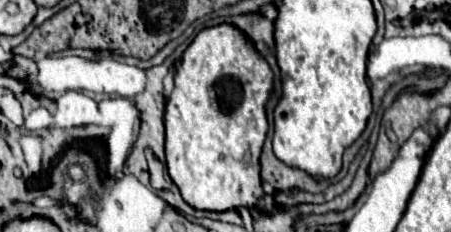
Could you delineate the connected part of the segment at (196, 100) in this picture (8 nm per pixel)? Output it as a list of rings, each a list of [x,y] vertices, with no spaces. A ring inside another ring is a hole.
[[[221,23],[215,27],[203,29],[197,33],[193,43],[185,49],[185,53],[181,57],[181,65],[177,67],[177,73],[175,73],[175,87],[173,87],[167,107],[165,107],[165,155],[167,155],[169,175],[171,175],[173,183],[179,187],[183,199],[191,207],[207,209],[207,211],[223,211],[223,209],[231,209],[231,207],[247,207],[247,209],[255,207],[257,195],[263,193],[263,185],[261,185],[261,177],[259,177],[259,155],[261,155],[265,135],[269,131],[265,105],[267,105],[271,93],[273,93],[273,71],[271,71],[269,63],[265,61],[265,57],[259,51],[255,51],[255,47],[251,47],[251,39],[247,39],[247,35],[243,35],[243,31],[239,31],[235,25]]]

